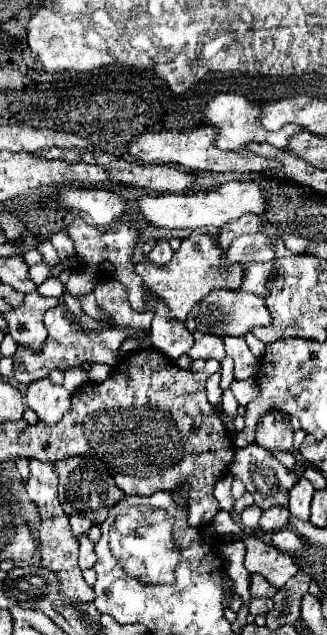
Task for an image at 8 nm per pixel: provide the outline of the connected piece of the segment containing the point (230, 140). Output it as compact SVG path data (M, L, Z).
M218 93L216 97L212 97L208 103L206 103L206 111L202 115L202 121L210 127L218 127L218 147L224 149L224 151L238 151L238 149L246 149L246 143L250 141L256 141L256 143L270 143L278 149L284 149L290 135L302 131L302 127L296 127L296 125L284 125L280 131L276 133L266 133L262 131L262 123L258 121L258 105L248 101L246 97L242 95L236 95L236 93Z

